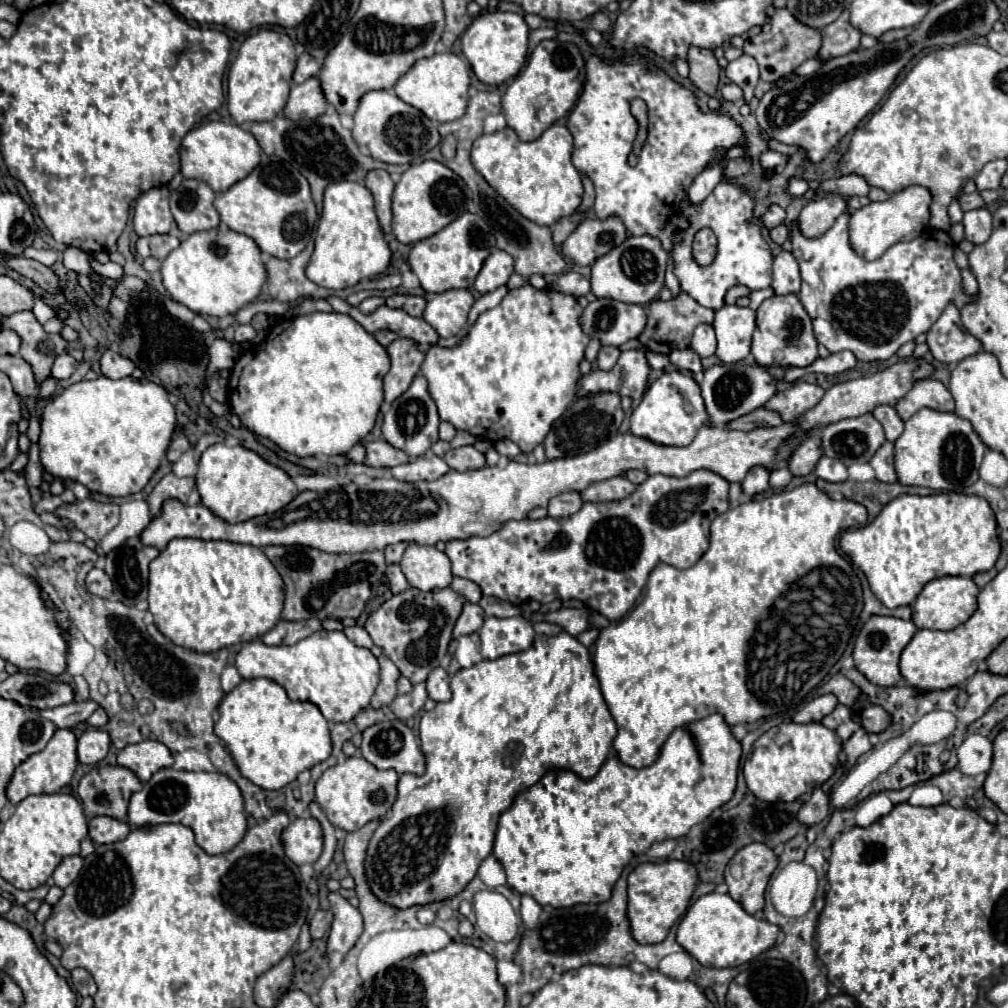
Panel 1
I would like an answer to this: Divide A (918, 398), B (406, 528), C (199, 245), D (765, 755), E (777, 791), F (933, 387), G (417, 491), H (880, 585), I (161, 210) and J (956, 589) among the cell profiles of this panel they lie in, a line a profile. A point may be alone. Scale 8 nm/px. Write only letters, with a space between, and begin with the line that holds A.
A F
B G
C
D E
H
I
J

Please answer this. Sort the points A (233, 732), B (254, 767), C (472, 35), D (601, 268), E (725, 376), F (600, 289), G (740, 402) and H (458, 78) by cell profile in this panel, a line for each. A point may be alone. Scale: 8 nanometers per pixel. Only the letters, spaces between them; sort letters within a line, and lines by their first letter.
A B
C
D F
E G
H

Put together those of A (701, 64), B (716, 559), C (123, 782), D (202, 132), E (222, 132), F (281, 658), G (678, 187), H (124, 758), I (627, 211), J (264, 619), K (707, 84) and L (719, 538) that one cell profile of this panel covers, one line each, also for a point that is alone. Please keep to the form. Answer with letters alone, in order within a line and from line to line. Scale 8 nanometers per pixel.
A K
B L
C
D E
F
G I
H
J

